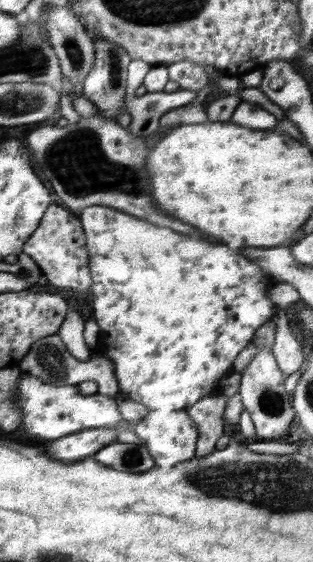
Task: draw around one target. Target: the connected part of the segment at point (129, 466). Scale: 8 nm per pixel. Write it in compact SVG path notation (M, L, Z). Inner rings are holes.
M116 441L97 451L92 458L122 472L146 472L155 467L154 459L146 444L130 444Z

